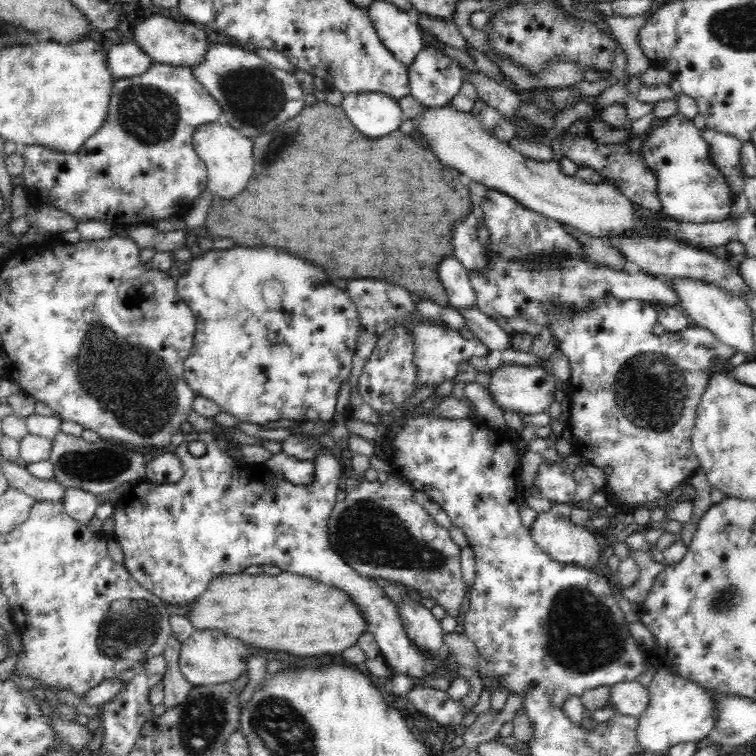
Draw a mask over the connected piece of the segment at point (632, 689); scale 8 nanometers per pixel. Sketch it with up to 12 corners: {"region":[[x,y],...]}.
{"region":[[638,681],[611,687],[609,700],[623,717],[646,710],[647,688]]}

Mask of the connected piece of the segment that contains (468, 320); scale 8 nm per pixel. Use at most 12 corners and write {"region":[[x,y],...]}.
{"region":[[476,306],[456,307],[464,324],[489,351],[488,366],[502,364],[500,352],[512,335]]}

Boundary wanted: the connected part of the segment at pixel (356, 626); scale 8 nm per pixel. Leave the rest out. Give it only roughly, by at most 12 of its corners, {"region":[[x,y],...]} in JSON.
{"region":[[284,571],[222,574],[195,632],[294,656],[367,631],[343,590]]}

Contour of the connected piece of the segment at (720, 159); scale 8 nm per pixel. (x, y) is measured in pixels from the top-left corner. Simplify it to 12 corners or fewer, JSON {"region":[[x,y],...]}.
{"region":[[711,129],[702,131],[712,165],[730,185],[729,218],[749,211],[743,193],[743,142]]}

